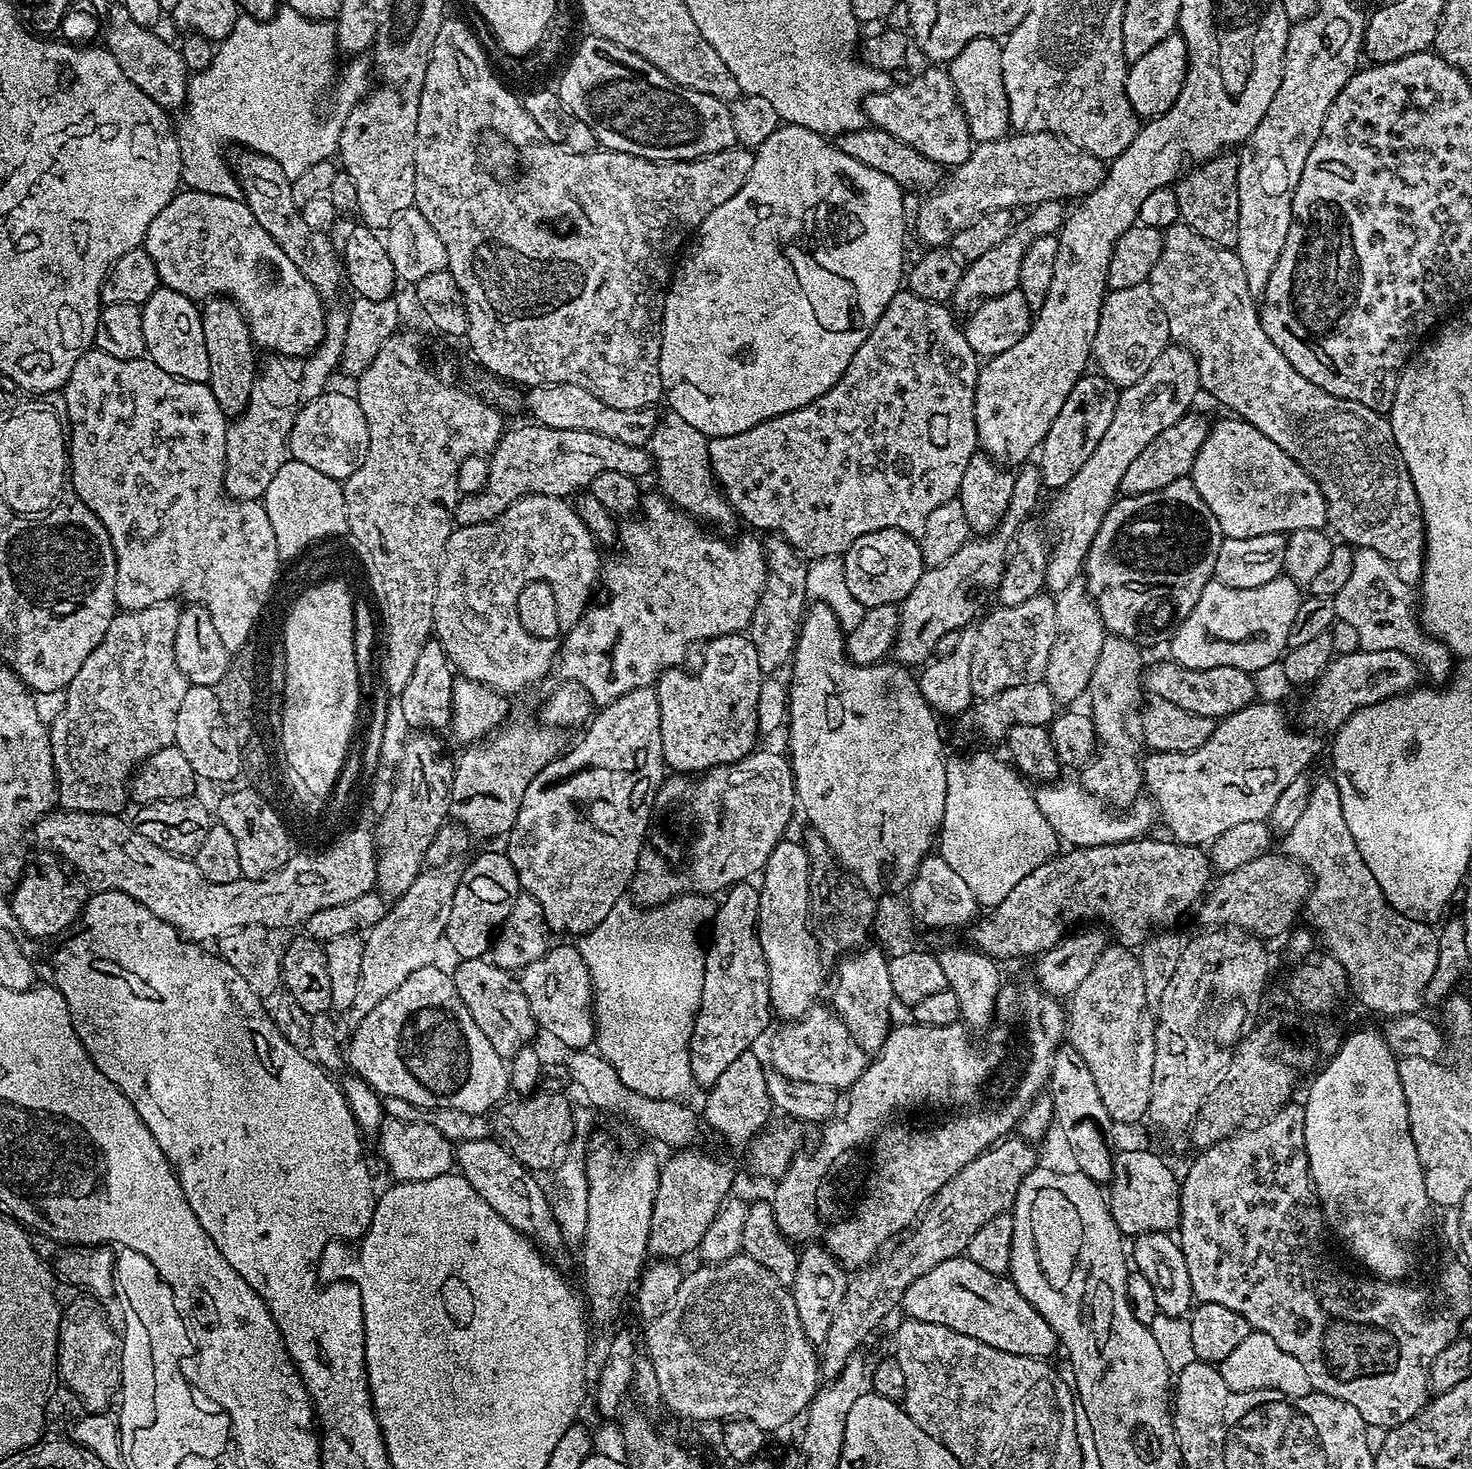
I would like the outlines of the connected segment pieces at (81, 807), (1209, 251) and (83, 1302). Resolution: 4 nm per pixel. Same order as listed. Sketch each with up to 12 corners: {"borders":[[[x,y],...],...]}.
{"borders":[[[163,600],[117,611],[50,720],[58,800],[123,813],[190,686]],[[1183,222],[1147,283],[1199,387],[1402,582],[1424,517],[1389,417],[1302,378],[1235,250]],[[86,1294],[61,1311],[57,1375],[107,1410],[121,1339]]]}

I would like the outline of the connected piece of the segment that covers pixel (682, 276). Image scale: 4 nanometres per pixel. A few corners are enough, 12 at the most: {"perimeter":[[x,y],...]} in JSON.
{"perimeter":[[797,124],[663,295],[709,438],[814,402],[901,291],[904,196]]}

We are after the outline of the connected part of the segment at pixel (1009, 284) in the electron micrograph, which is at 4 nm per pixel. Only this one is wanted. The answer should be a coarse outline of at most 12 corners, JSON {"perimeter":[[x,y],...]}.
{"perimeter":[[1061,201],[1035,205],[1012,233],[961,271],[951,298],[972,310],[1019,289],[1022,258],[1059,233]]}

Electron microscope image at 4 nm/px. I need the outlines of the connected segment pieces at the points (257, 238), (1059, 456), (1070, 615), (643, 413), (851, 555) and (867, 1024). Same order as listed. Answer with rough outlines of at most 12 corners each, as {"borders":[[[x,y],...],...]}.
{"borders":[[[177,191],[142,247],[163,287],[235,300],[304,358],[325,301],[243,199]],[[1081,376],[1038,449],[1045,489],[1085,465],[1110,425],[1117,385]],[[1083,579],[1055,593],[1044,683],[1083,697],[1106,629]],[[541,384],[526,412],[558,430],[590,430],[630,446],[649,443],[651,407],[614,410],[590,390]],[[862,534],[843,557],[865,608],[899,605],[918,586],[917,537]],[[868,946],[836,968],[831,1007],[865,1054],[893,1027],[889,957]]]}

